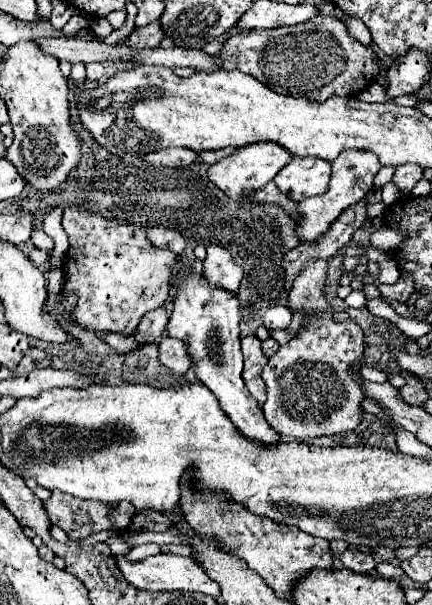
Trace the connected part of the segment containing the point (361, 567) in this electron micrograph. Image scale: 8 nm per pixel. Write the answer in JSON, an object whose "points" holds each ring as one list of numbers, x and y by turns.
{"points":[[344,550,340,554,340,560,348,570,358,572,358,574,370,574,370,572,374,572,374,566,376,566,376,562,370,554,364,554,364,552,358,552,358,550,356,552]]}

